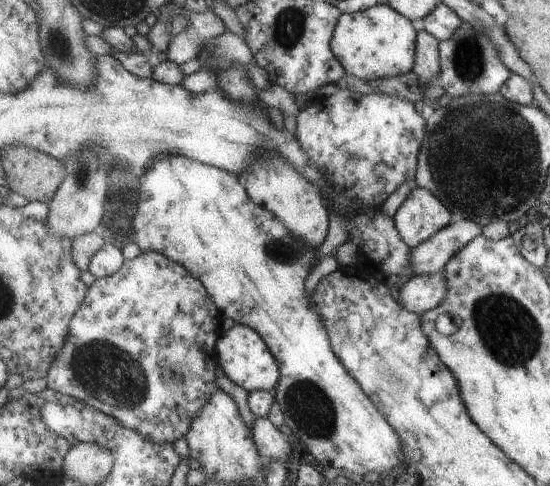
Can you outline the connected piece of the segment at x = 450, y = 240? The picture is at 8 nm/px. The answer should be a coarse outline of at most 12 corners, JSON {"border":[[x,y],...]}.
{"border":[[469,219],[449,223],[413,248],[415,276],[442,271],[483,234]]}

